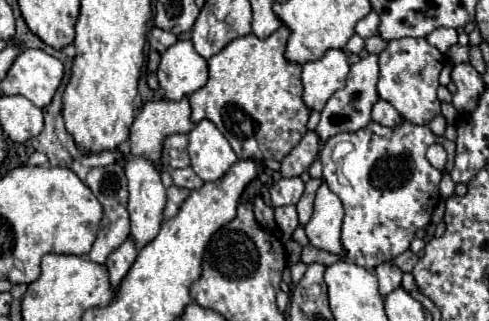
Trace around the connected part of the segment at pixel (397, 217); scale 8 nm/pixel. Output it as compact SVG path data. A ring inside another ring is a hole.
M406 119L394 127L384 127L370 121L364 129L338 133L324 143L320 151L320 161L324 167L322 177L340 197L346 211L342 223L342 247L346 261L374 269L380 263L392 261L400 253L404 253L416 233L430 225L432 211L440 201L438 185L442 179L442 171L434 169L426 159L426 149L432 143L444 145L448 153L446 171L452 171L456 143L448 141L446 137L434 135L428 125L414 125ZM338 141L352 141L354 149L358 151L358 165L342 169L348 183L340 183L338 169L332 161L332 149Z

